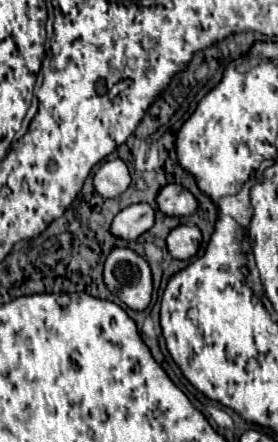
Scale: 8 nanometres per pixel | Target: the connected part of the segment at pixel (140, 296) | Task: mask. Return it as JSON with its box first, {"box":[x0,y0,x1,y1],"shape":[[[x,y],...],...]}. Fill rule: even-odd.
{"box":[103,248,151,310],"shape":[[[115,248],[107,256],[107,272],[103,272],[107,288],[131,310],[145,310],[151,302],[151,268],[145,258],[129,248]]]}

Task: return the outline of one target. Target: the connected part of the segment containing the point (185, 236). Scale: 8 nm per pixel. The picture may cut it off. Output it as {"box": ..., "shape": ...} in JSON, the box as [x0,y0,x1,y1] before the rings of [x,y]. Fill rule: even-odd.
{"box":[167,224,201,260],"shape":[[[179,224],[167,236],[167,250],[177,260],[189,260],[191,256],[197,254],[199,242],[201,242],[201,232],[197,226]]]}

